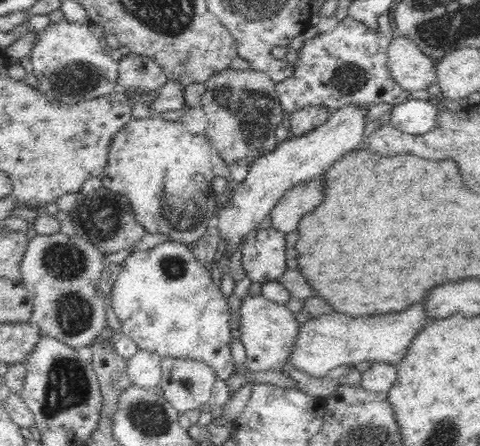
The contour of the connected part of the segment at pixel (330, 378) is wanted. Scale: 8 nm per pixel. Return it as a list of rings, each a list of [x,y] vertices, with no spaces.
[[[286,363],[280,370],[288,378],[291,378],[298,389],[304,393],[317,398],[327,398],[332,391],[340,386],[340,379],[345,377],[352,367],[344,365],[334,369],[328,376],[324,378],[312,378],[294,368],[292,364]]]

